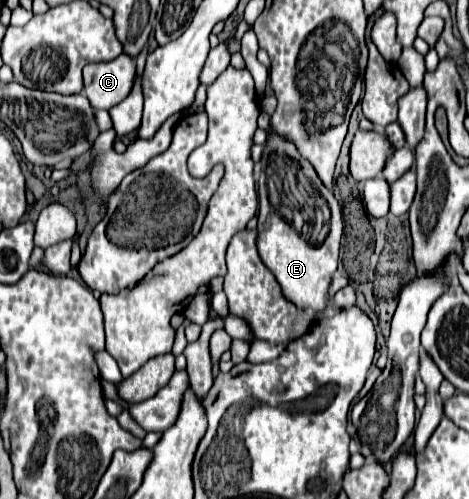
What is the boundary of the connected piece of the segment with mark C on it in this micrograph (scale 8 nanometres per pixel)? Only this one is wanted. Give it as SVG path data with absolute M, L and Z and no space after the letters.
M121 54L109 62L93 62L83 68L83 94L95 110L111 110L129 96L133 78L135 64L127 54Z

